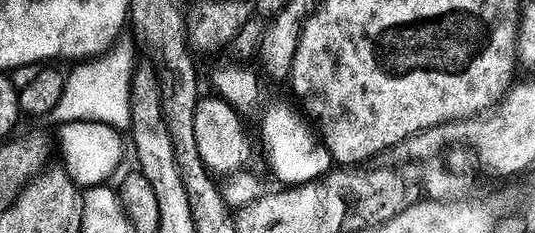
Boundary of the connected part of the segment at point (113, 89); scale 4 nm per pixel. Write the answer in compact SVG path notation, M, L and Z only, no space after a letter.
M126 40L107 54L83 61L84 64L69 72L64 94L51 112L51 121L61 125L76 121L95 121L117 130L129 129L132 114L132 81L138 60L134 58L133 46Z

